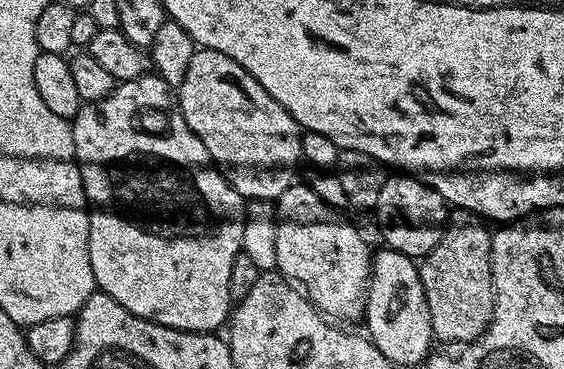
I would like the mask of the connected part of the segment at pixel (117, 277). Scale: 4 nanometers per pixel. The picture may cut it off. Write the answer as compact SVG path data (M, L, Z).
M154 75L141 76L132 81L121 81L115 90L105 99L89 101L79 107L79 113L71 121L75 160L79 162L83 190L87 196L87 205L91 214L89 227L89 263L93 267L93 279L98 292L109 295L133 315L146 321L156 321L170 329L184 329L190 333L215 333L224 328L233 302L229 295L229 273L234 257L243 248L243 218L245 216L245 198L239 194L222 173L213 164L205 143L185 123L185 115L179 106L176 90Z

